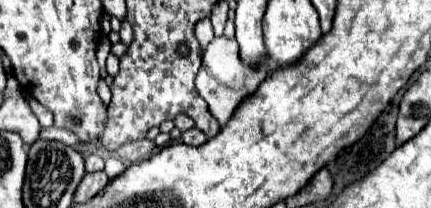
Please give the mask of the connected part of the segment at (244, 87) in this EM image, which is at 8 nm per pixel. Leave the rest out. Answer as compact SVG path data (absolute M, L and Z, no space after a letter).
M220 36L220 38L214 38L204 52L202 68L196 78L196 88L200 96L206 100L210 114L220 122L220 126L224 126L234 114L234 110L240 106L240 102L256 92L256 88L266 78L266 74L268 70L246 70L238 58L236 40L228 40L226 36Z

